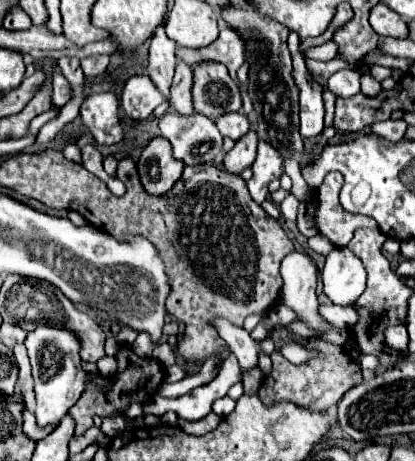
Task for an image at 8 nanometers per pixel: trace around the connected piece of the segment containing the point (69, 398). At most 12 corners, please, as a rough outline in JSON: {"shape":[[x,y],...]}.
{"shape":[[28,332],[36,420],[60,422],[88,388],[80,338]]}

